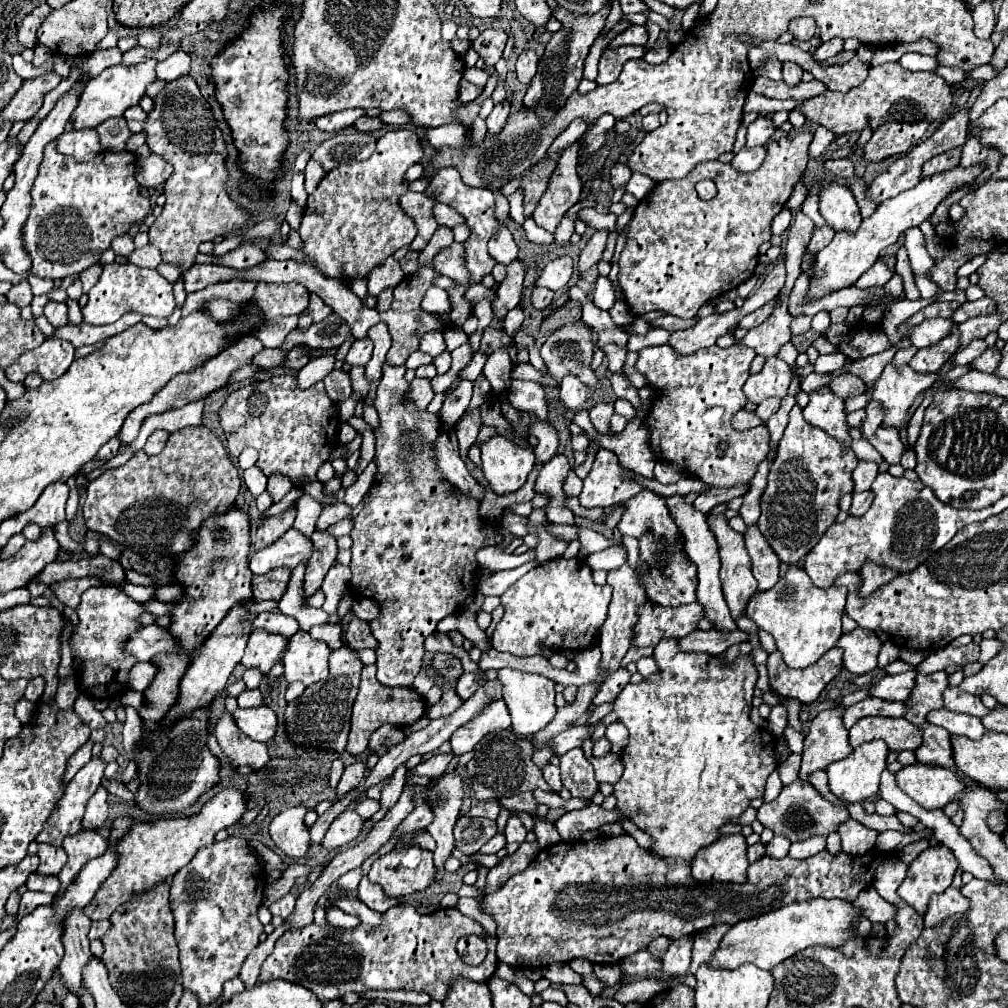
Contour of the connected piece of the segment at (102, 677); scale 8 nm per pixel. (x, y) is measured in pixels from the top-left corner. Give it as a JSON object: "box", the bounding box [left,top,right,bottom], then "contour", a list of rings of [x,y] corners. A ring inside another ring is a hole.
{"box":[70,586,142,698],"contour":[[[96,586],[88,588],[82,594],[82,602],[78,606],[80,622],[78,626],[74,626],[70,648],[72,654],[84,658],[84,664],[80,668],[80,684],[88,696],[112,698],[116,696],[116,692],[122,692],[126,688],[128,672],[136,664],[136,660],[124,654],[124,646],[130,634],[140,628],[138,618],[142,612],[142,606],[116,586]]]}

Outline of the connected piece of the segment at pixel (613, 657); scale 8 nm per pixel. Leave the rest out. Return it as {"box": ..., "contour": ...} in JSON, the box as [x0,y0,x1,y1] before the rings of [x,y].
{"box":[600,564,646,670],"contour":[[[622,564],[616,570],[608,572],[608,584],[614,588],[614,596],[610,602],[610,610],[608,610],[608,620],[602,626],[602,634],[600,634],[600,650],[602,650],[602,662],[600,666],[604,666],[604,670],[616,670],[620,668],[620,660],[624,658],[624,654],[630,648],[630,638],[632,638],[632,628],[636,624],[636,608],[640,604],[646,602],[646,594],[644,588],[638,584],[636,580],[638,576],[634,574],[634,570],[628,564]]]}

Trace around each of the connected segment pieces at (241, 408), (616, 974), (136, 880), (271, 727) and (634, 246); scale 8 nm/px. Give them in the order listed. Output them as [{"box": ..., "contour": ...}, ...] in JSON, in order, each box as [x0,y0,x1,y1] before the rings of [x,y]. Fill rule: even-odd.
[{"box":[220,375,340,482],"contour":[[[279,375],[247,384],[232,392],[220,408],[220,424],[226,434],[230,456],[238,458],[238,454],[246,446],[252,446],[260,452],[256,466],[266,476],[270,476],[272,472],[282,472],[296,482],[300,478],[316,478],[322,462],[330,458],[332,446],[338,444],[336,434],[340,422],[338,406],[328,398],[324,382],[318,382],[308,390],[300,390],[296,377]],[[254,392],[262,394],[266,402],[252,408],[250,398],[254,396]]]},{"box":[594,964,621,986],"contour":[[[594,964],[594,973],[607,986],[614,986],[621,976],[619,964]]]},{"box":[84,788,246,920],"contour":[[[224,788],[218,796],[204,804],[202,812],[190,818],[176,820],[156,820],[156,822],[134,822],[128,834],[116,844],[118,864],[112,874],[104,880],[100,890],[88,906],[84,906],[84,914],[90,920],[108,920],[110,914],[124,904],[132,894],[142,892],[142,888],[150,888],[170,876],[174,876],[186,862],[200,850],[214,842],[214,834],[222,828],[236,824],[246,812],[246,798],[238,788]]]},{"box":[232,706,276,742],"contour":[[[268,706],[236,708],[232,714],[236,726],[252,740],[268,742],[276,734],[276,714]]]},{"box":[618,130,814,318],"contour":[[[806,130],[806,132],[794,134],[794,136],[790,136],[790,138],[780,138],[780,140],[776,140],[776,142],[770,142],[770,144],[766,146],[766,160],[764,160],[764,164],[760,166],[760,170],[754,170],[752,174],[740,174],[732,164],[722,164],[720,160],[712,160],[712,162],[700,162],[688,176],[684,176],[684,178],[680,178],[680,180],[662,180],[662,182],[658,182],[658,184],[646,194],[646,198],[640,200],[638,208],[634,210],[632,222],[624,228],[624,232],[626,232],[626,246],[624,246],[624,250],[622,250],[622,254],[620,254],[620,260],[618,260],[618,268],[620,268],[620,270],[618,270],[618,282],[620,282],[620,288],[622,288],[624,296],[626,296],[626,304],[630,306],[630,310],[632,310],[634,314],[642,314],[642,312],[650,312],[650,310],[660,310],[660,312],[664,312],[664,314],[672,314],[672,316],[678,316],[678,318],[694,318],[694,316],[698,314],[698,310],[700,310],[702,304],[710,302],[712,298],[718,298],[720,294],[724,294],[724,292],[728,292],[728,290],[734,290],[734,288],[740,286],[742,282],[746,282],[746,280],[754,274],[754,268],[756,268],[756,264],[758,264],[758,246],[760,246],[762,242],[770,240],[770,236],[772,236],[772,232],[770,232],[770,222],[772,222],[772,218],[784,208],[786,200],[790,198],[790,194],[792,194],[792,190],[794,190],[794,184],[800,180],[802,170],[804,170],[806,164],[808,164],[808,146],[810,146],[810,142],[812,142],[812,136],[814,136],[812,130]],[[704,178],[710,178],[710,180],[714,180],[714,182],[718,184],[718,194],[716,194],[716,198],[712,198],[712,200],[708,200],[708,202],[700,200],[698,194],[696,194],[696,190],[694,190],[696,182],[698,182],[698,180],[704,180]]]}]

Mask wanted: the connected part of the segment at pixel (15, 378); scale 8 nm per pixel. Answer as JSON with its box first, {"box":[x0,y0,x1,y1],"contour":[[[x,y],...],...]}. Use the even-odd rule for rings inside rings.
{"box":[6,338,75,382],"contour":[[[50,338],[40,344],[36,350],[24,352],[12,366],[6,368],[6,378],[12,382],[22,382],[26,374],[40,372],[44,380],[60,378],[72,364],[75,348],[70,342]]]}

